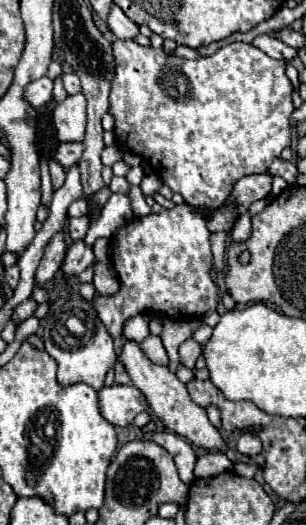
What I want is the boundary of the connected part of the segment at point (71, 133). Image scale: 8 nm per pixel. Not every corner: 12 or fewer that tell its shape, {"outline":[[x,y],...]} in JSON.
{"outline":[[69,95],[53,111],[57,139],[85,137],[85,97]]}

